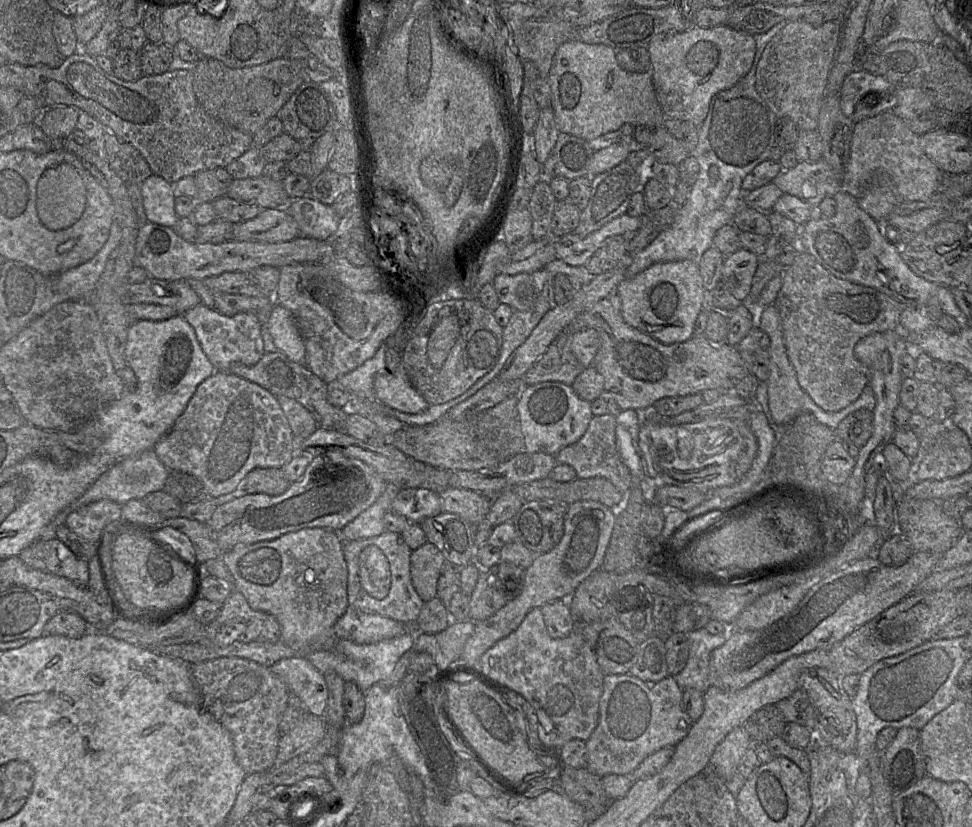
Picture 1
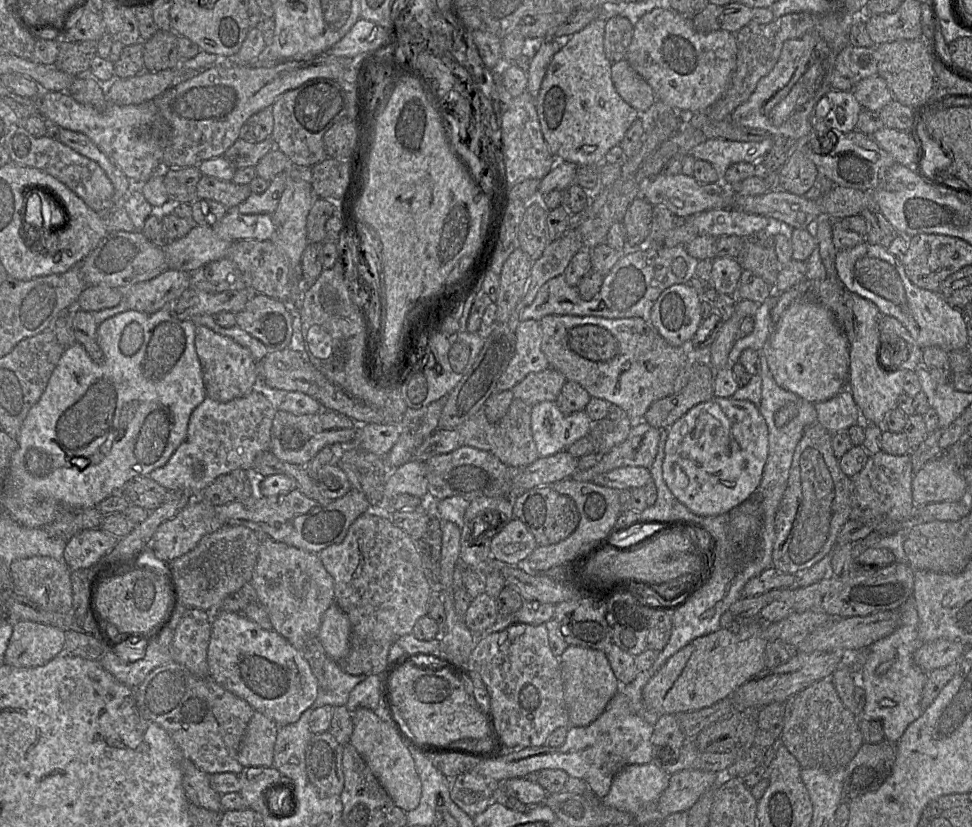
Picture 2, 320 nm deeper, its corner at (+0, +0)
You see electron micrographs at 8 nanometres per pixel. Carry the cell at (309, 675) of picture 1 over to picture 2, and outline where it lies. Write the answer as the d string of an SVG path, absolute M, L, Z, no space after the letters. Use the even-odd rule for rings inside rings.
M212 613L207 650L209 676L234 695L247 701L278 726L296 722L315 701L318 681L302 652L273 629L261 628L242 613Z

